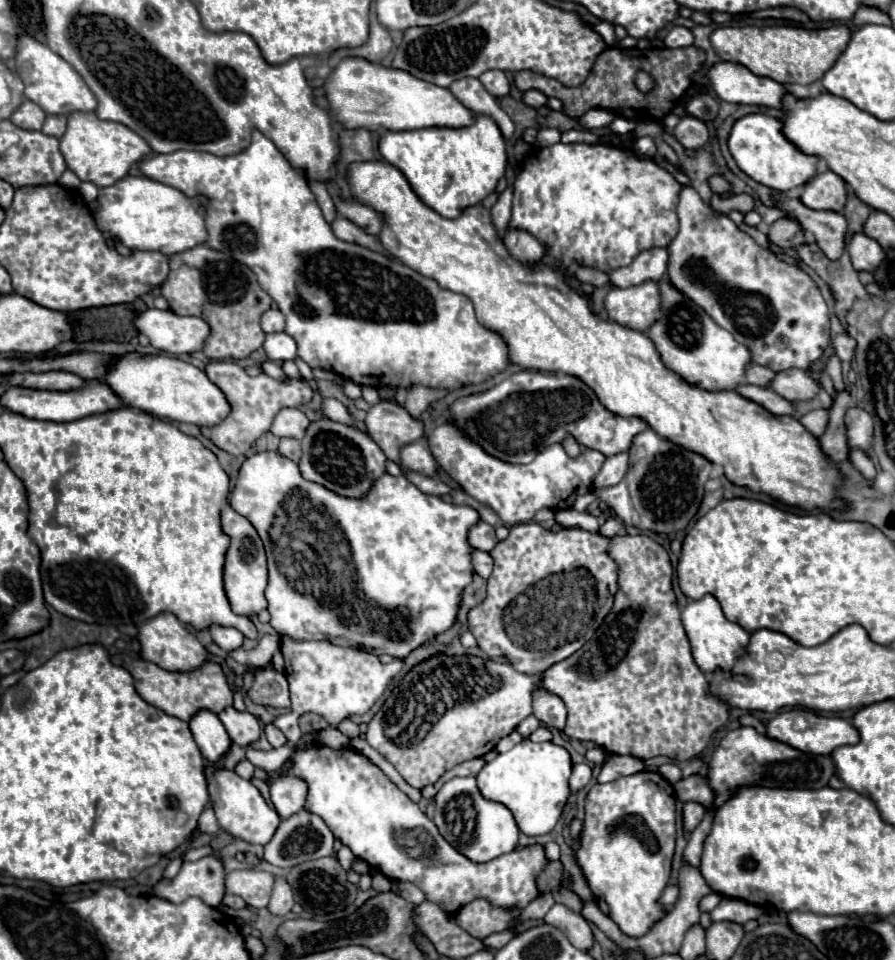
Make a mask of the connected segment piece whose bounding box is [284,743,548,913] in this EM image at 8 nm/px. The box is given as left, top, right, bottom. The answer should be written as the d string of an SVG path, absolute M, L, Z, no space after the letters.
M314 743L314 745L310 745L308 749L302 749L302 751L292 753L292 755L290 755L290 763L292 763L292 767L288 767L288 769L284 771L284 775L288 775L288 777L304 777L304 781L308 781L308 797L306 797L306 805L304 805L304 809L308 809L308 813L314 813L314 815L322 817L324 823L332 829L332 835L334 835L338 841L342 841L342 845L350 847L350 851L352 851L358 859L366 861L366 863L372 865L372 867L378 867L378 869L380 869L386 877L390 877L390 879L402 879L402 881L412 881L412 883L416 883L420 889L424 889L428 901L438 903L444 911L456 913L460 907L464 907L466 903L470 903L470 901L474 901L474 899L478 899L478 897L490 899L494 905L500 905L500 907L522 907L522 909L524 909L534 897L538 897L538 889L536 889L534 879L536 879L536 875L538 875L538 873L546 867L546 863L548 863L546 857L544 857L544 849L542 849L540 845L532 845L532 847L526 847L526 849L522 849L522 851L512 851L512 853L502 855L502 857L496 857L496 859L492 859L492 861L488 861L488 863L472 863L468 857L464 857L462 853L458 853L458 851L440 835L440 831L438 831L436 825L426 817L426 813L424 813L404 791L400 791L398 785L394 785L394 783L384 775L384 771L382 771L380 767L376 767L366 755L362 755L362 753L354 751L354 749L340 749L340 751L338 751L338 749L330 749L330 747L322 745L322 743Z

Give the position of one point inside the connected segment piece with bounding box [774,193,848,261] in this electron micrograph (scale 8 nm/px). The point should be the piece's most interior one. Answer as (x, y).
(830, 230)

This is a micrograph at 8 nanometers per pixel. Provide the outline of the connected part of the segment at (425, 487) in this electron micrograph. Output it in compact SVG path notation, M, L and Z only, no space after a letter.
M408 471L406 477L422 491L422 493L428 493L428 495L436 495L436 497L442 497L442 495L448 495L450 493L450 487L440 481L440 479L434 479L434 477L424 477L420 473L414 473L414 471Z

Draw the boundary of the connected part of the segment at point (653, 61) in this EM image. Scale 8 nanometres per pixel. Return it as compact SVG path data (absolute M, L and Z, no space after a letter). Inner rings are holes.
M694 45L682 47L682 49L668 49L668 47L648 47L648 49L618 49L608 47L604 49L588 73L586 81L580 87L566 87L556 79L548 79L544 75L530 75L530 73L516 73L514 83L520 91L526 89L538 89L546 97L556 97L562 101L562 113L576 119L588 113L590 109L606 109L614 115L634 119L634 121L654 121L660 123L664 117L674 109L678 99L686 93L686 89L692 87L694 75L702 69L706 61L706 53ZM638 71L648 71L654 81L656 89L652 93L640 93L634 85L634 77Z

